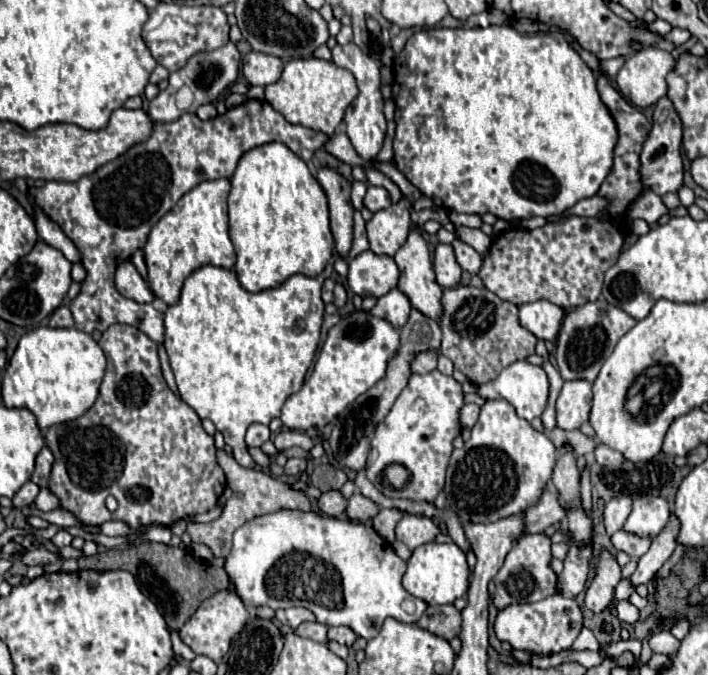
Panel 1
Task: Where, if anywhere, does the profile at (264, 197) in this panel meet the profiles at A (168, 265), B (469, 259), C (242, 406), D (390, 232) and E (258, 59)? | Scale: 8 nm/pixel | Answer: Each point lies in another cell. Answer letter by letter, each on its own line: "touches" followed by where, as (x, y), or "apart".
A: touches (228, 224)
B: apart
C: touches (276, 285)
D: apart
E: apart

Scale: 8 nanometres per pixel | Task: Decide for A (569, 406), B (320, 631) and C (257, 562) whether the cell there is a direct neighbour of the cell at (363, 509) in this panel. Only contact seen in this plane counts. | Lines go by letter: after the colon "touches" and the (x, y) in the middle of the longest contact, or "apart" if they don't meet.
A: apart
B: apart
C: touches (356, 520)

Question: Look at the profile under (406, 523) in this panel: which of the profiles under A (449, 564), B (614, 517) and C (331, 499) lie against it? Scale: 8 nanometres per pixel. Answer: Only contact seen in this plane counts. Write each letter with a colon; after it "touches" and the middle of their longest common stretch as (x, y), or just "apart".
A: touches (423, 543)
B: apart
C: apart

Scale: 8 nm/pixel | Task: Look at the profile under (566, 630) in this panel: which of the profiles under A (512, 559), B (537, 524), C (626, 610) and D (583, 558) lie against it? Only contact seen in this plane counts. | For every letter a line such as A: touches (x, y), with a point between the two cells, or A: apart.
A: touches (527, 603)
B: apart
C: apart
D: touches (565, 596)

